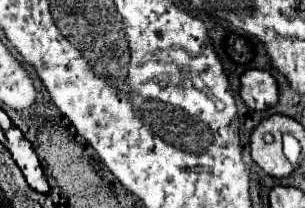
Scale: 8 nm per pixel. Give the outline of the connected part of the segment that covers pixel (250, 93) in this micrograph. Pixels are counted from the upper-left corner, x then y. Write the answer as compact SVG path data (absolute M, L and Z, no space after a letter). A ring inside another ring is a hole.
M248 69L240 77L240 97L246 103L246 107L264 111L276 105L278 85L268 71Z

